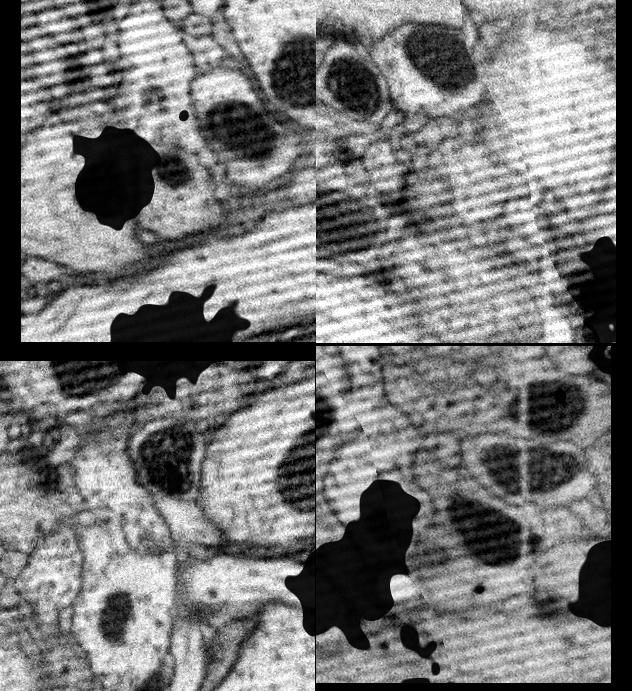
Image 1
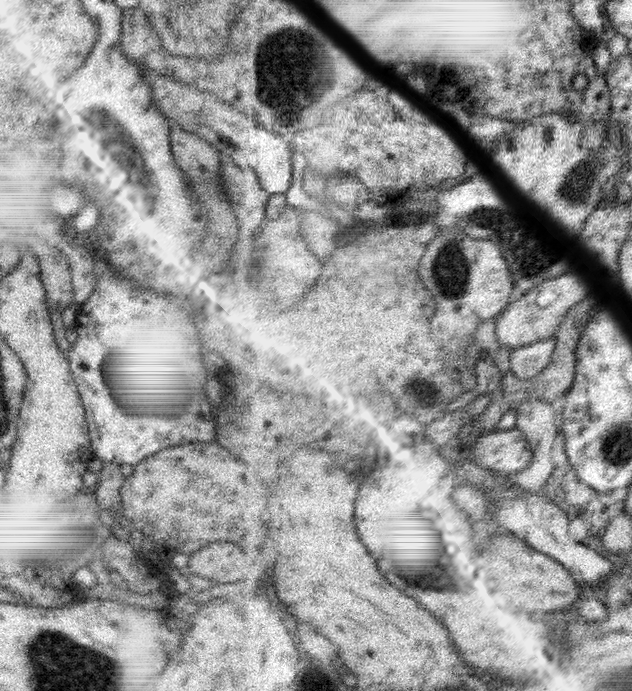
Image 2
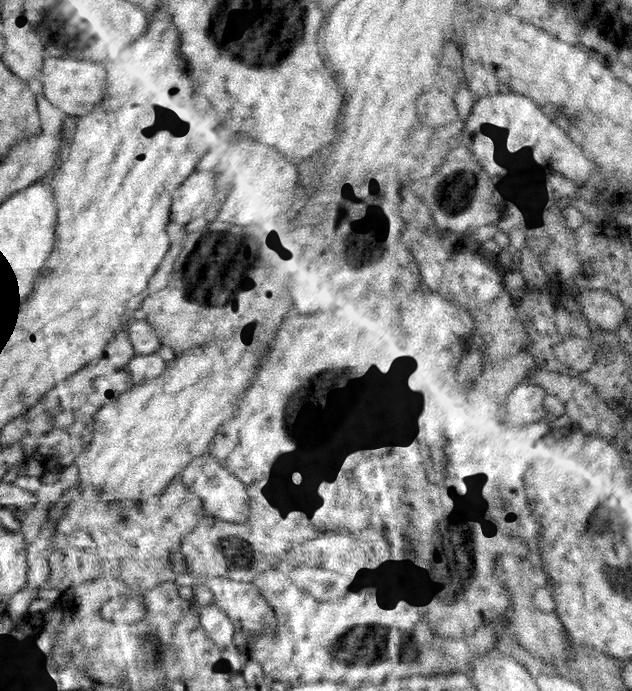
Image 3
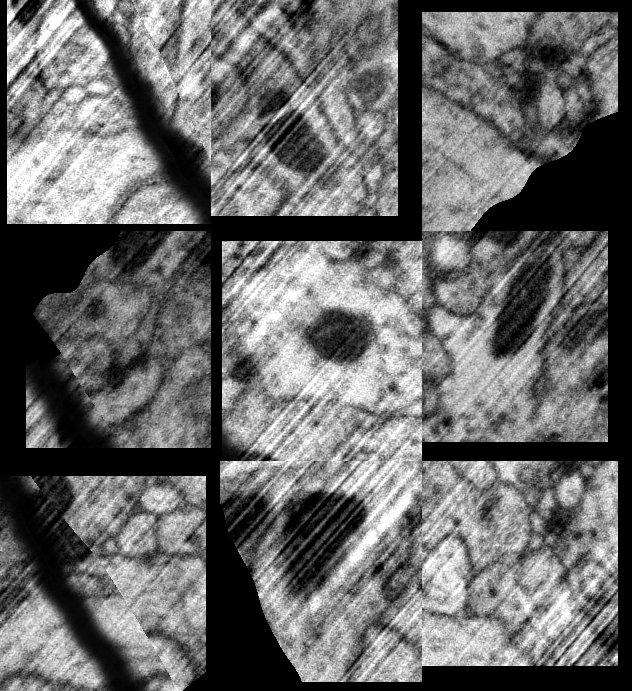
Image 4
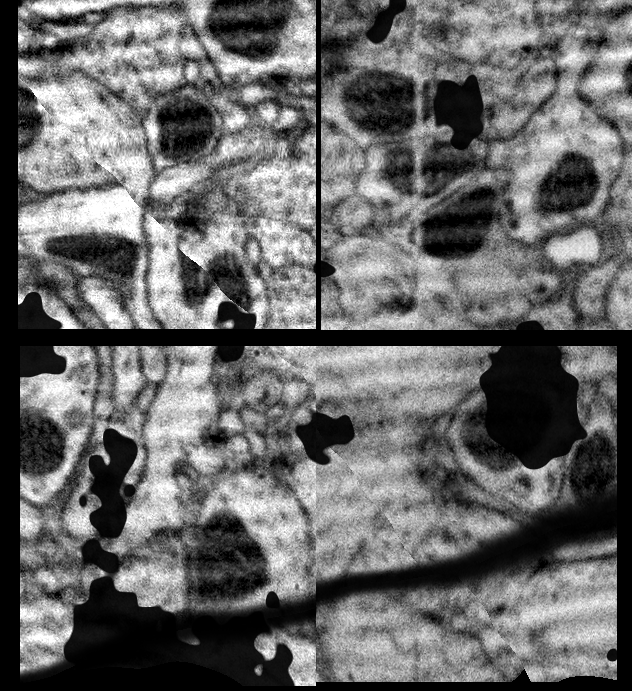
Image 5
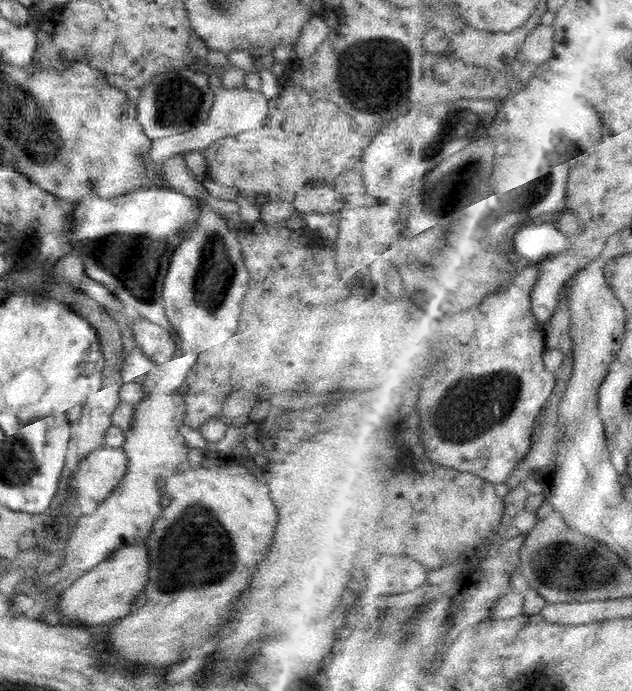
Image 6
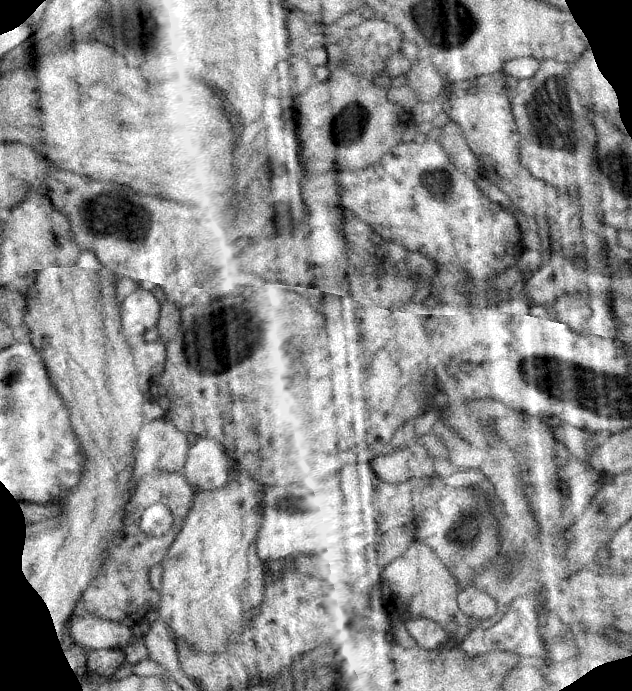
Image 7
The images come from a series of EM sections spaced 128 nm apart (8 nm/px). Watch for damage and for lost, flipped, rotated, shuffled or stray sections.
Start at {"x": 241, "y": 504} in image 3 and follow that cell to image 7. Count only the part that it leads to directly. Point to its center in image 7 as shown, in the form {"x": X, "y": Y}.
{"x": 295, "y": 522}

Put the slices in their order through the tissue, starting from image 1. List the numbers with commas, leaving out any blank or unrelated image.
1, 5, 6, 2, 7, 4, 3

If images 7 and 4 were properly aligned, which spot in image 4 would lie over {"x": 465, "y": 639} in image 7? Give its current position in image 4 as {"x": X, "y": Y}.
{"x": 364, "y": 183}

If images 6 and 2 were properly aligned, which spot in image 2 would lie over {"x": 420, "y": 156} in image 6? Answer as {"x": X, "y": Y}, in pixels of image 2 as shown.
{"x": 243, "y": 150}

